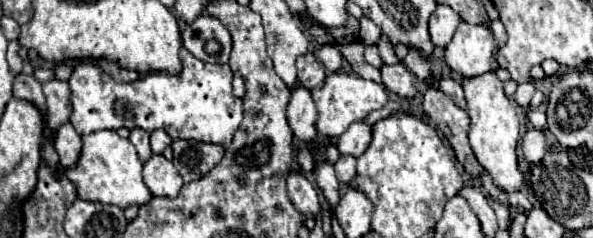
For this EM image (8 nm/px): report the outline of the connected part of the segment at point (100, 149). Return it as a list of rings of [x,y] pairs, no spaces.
[[[96,131],[90,135],[82,135],[82,153],[78,163],[64,173],[78,191],[78,199],[112,203],[120,209],[128,205],[146,205],[154,195],[146,189],[142,181],[142,163],[136,155],[134,145],[128,139],[122,139],[116,131]]]

